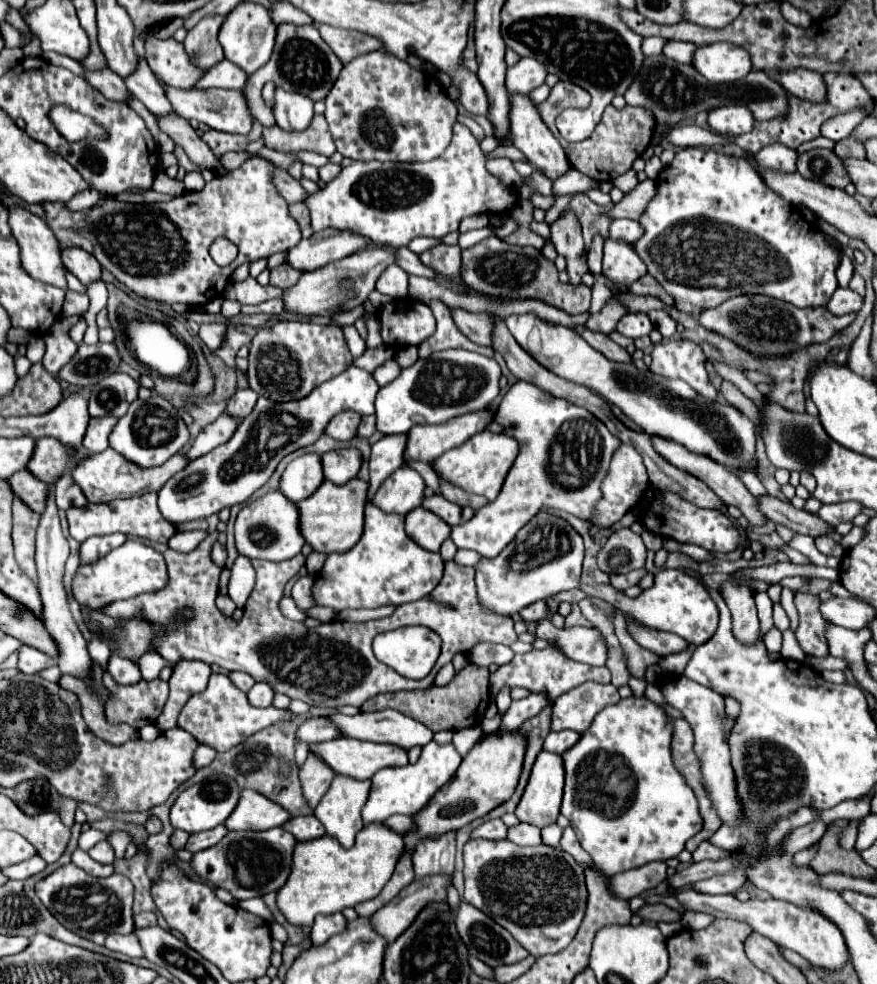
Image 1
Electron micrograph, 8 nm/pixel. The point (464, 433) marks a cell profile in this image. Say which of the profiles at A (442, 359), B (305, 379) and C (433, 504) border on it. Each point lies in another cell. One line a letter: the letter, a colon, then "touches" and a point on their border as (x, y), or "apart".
A: touches (447, 420)
B: apart
C: apart

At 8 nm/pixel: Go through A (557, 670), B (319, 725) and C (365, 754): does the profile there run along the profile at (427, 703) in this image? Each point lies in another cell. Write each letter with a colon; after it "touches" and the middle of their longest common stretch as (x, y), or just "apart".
A: touches (489, 688)
B: apart
C: apart

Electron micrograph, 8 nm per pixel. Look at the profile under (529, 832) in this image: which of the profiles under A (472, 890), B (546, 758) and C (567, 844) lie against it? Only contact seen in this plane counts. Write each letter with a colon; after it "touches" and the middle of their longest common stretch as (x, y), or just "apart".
A: touches (521, 845)
B: touches (531, 824)
C: apart

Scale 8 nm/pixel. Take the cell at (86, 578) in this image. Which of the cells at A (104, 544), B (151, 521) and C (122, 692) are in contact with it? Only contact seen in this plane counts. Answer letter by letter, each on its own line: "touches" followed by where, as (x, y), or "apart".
A: touches (105, 554)
B: touches (138, 538)
C: apart

